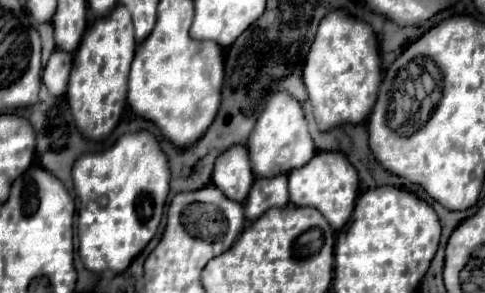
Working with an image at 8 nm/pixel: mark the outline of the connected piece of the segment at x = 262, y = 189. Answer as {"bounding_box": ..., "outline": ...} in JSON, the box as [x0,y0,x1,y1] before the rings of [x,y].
{"bounding_box":[245,175,289,219],"outline":[[[275,175],[271,179],[255,179],[247,199],[245,199],[245,215],[247,219],[257,219],[263,211],[271,207],[285,207],[289,203],[287,193],[287,175]]]}

